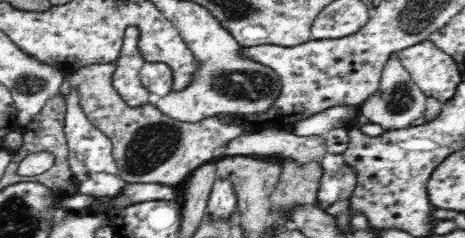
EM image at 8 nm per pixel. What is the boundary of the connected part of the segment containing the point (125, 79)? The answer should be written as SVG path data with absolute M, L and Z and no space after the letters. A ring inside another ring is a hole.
M134 25L125 29L123 45L116 58L116 71L112 73L112 86L131 107L152 104L149 91L140 81L140 69L147 61L138 48L138 39L140 39L140 29Z

